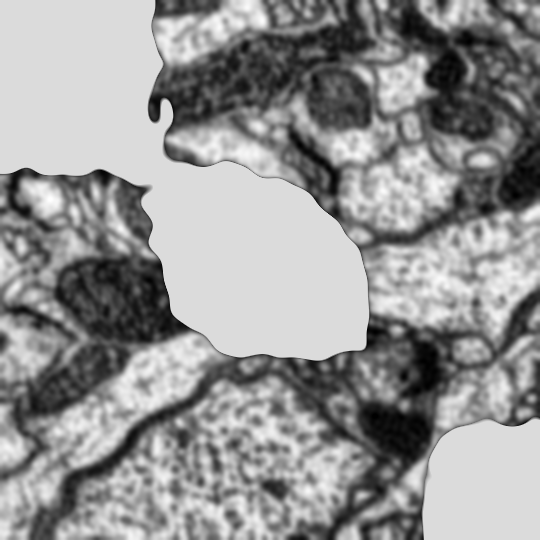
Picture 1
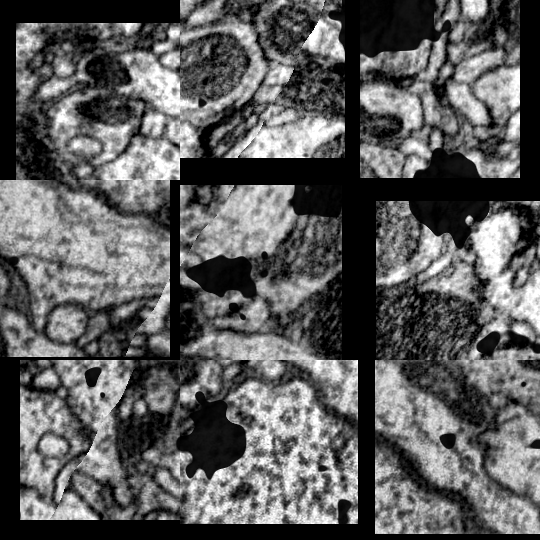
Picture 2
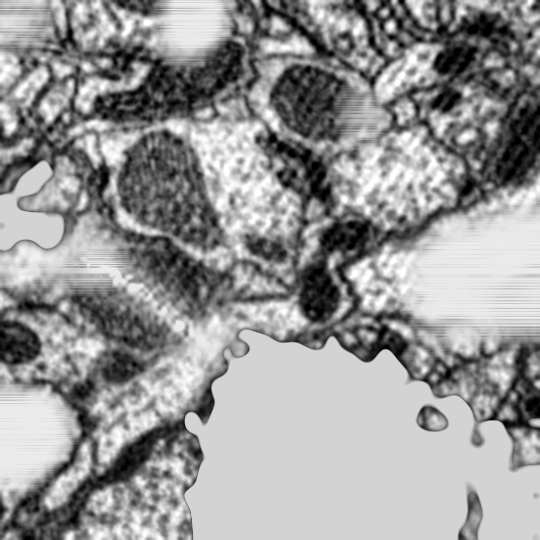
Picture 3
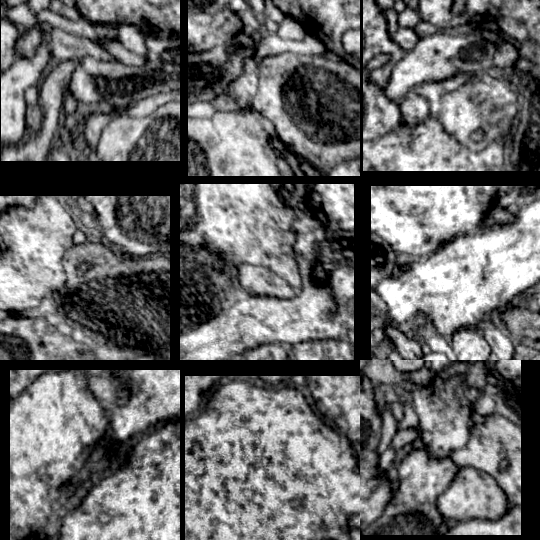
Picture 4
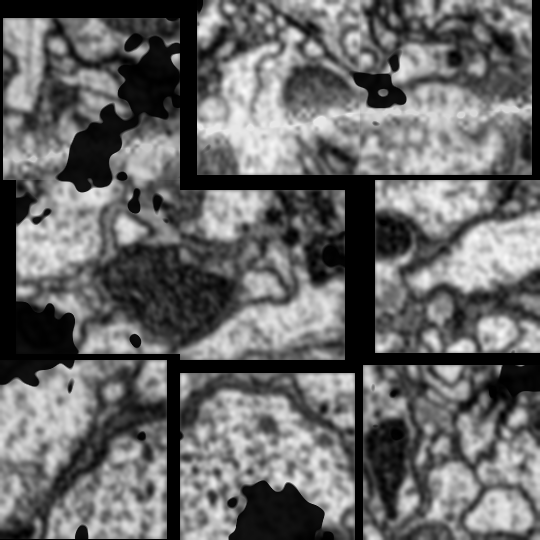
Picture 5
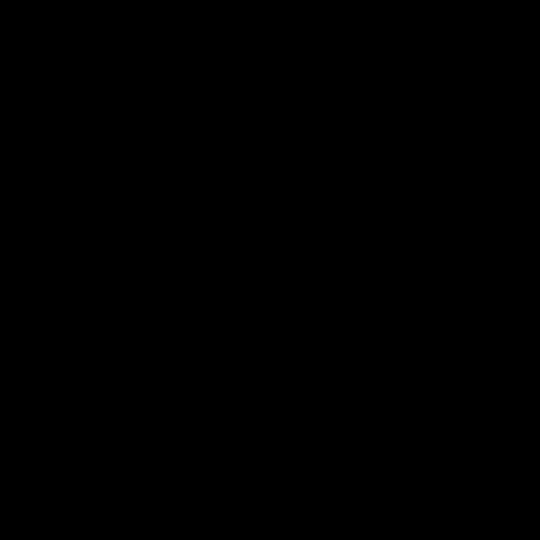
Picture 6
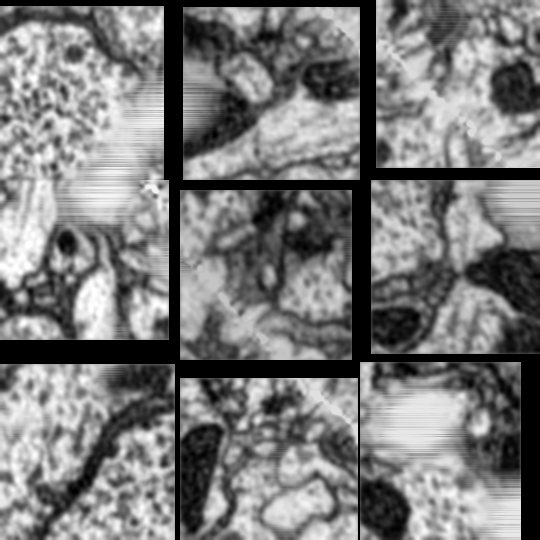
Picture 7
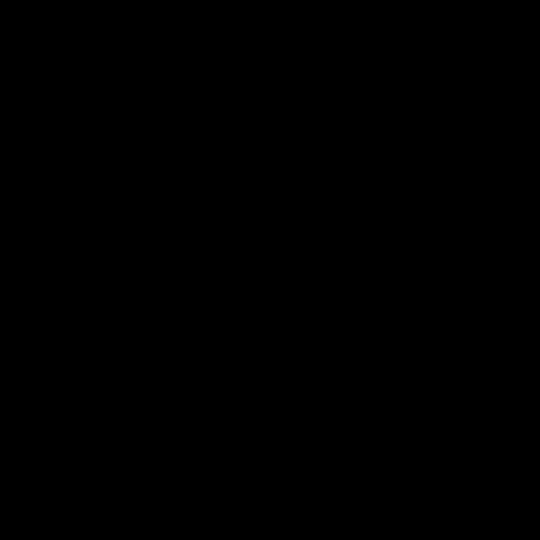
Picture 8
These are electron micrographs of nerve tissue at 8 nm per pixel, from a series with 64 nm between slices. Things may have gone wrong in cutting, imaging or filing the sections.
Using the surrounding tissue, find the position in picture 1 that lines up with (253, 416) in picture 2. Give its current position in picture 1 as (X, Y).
(264, 411)

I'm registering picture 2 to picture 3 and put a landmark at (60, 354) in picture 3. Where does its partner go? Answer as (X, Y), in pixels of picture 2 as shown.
(492, 362)

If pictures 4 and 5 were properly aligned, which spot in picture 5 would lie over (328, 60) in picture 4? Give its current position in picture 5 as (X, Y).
(328, 59)

